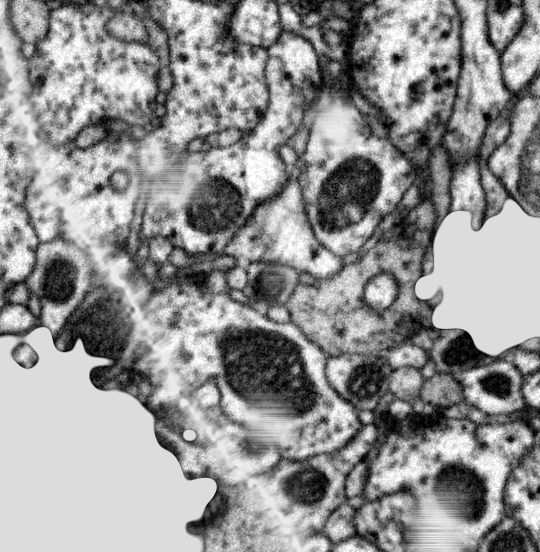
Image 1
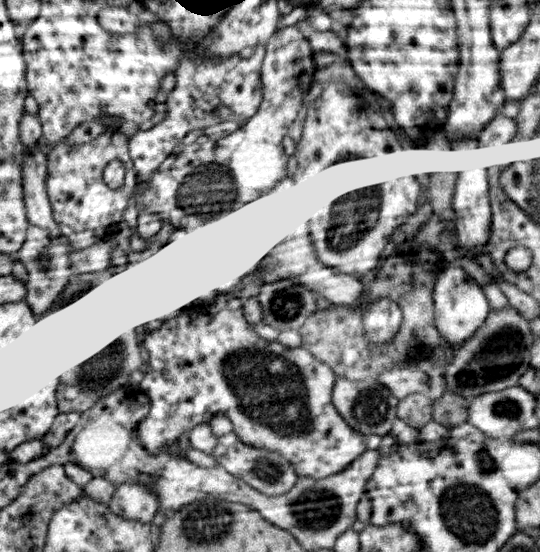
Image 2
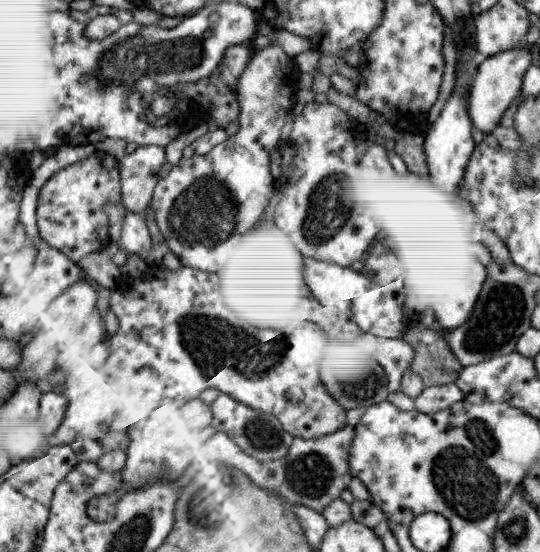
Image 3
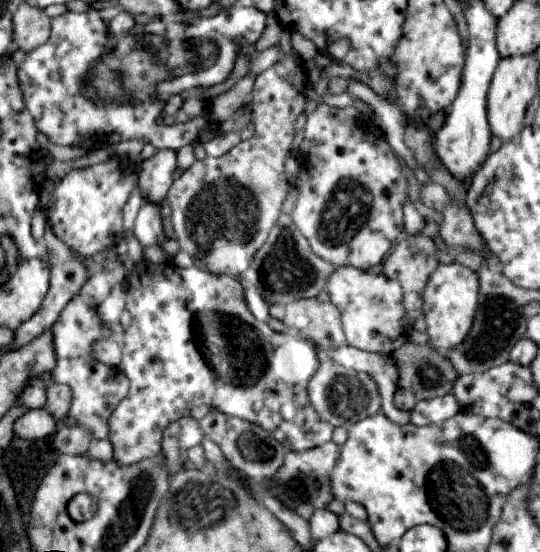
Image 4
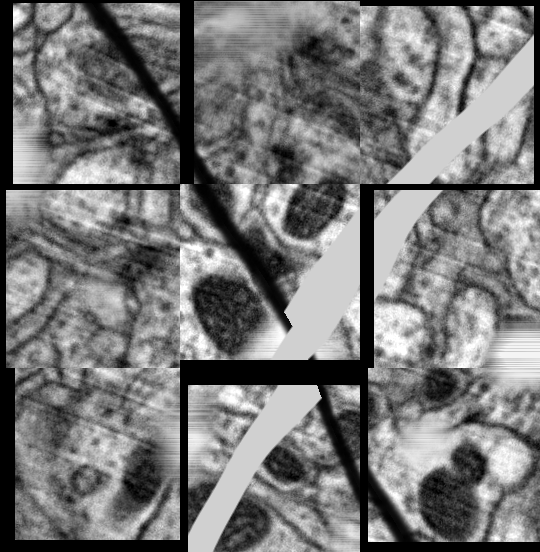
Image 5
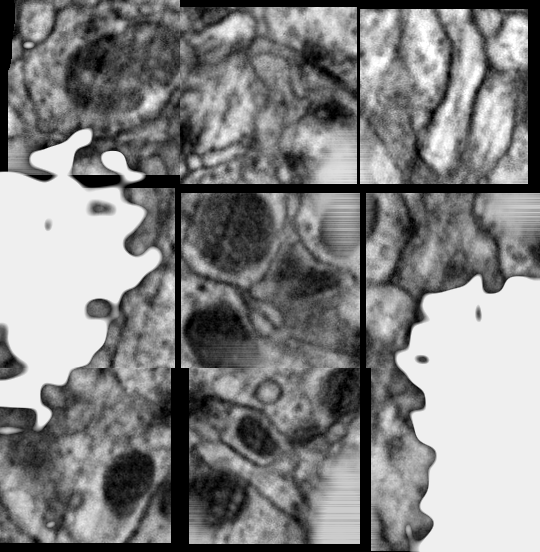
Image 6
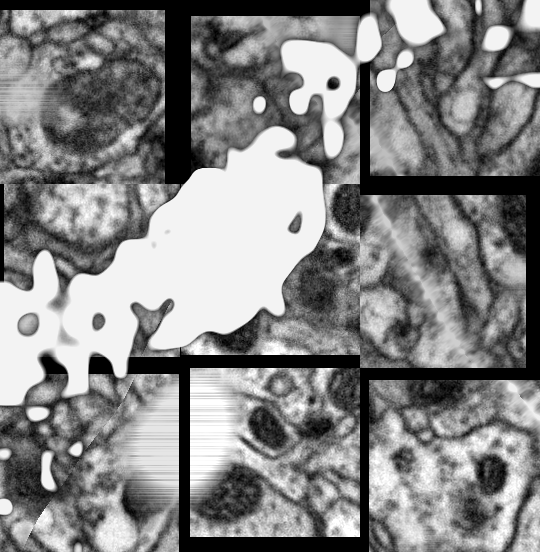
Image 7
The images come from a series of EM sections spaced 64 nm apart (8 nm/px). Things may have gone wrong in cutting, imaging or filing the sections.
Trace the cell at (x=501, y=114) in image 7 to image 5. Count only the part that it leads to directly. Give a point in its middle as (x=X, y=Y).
(x=505, y=128)

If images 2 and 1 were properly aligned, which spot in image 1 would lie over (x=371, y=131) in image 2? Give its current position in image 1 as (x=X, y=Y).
(x=373, y=140)

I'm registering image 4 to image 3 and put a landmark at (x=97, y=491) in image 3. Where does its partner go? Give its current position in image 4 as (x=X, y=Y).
(x=81, y=490)

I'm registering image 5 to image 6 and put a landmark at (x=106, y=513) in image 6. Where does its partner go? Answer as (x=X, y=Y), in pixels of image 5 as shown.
(x=126, y=495)

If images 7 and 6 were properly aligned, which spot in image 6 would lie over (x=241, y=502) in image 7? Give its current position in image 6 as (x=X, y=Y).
(x=228, y=509)

